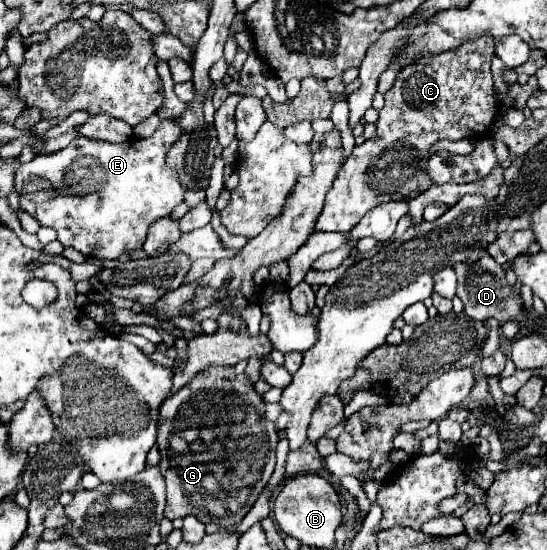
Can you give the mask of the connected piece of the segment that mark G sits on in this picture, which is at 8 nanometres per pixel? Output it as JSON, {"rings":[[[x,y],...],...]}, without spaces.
{"rings":[[[212,365],[206,373],[198,373],[194,381],[184,385],[178,393],[168,397],[160,407],[158,419],[158,449],[160,471],[166,479],[166,509],[164,517],[170,521],[186,515],[194,515],[204,523],[216,523],[230,527],[238,523],[250,505],[258,499],[258,493],[268,483],[276,465],[278,431],[272,421],[266,419],[266,403],[254,389],[254,383],[244,373],[230,373],[234,367]]]}

